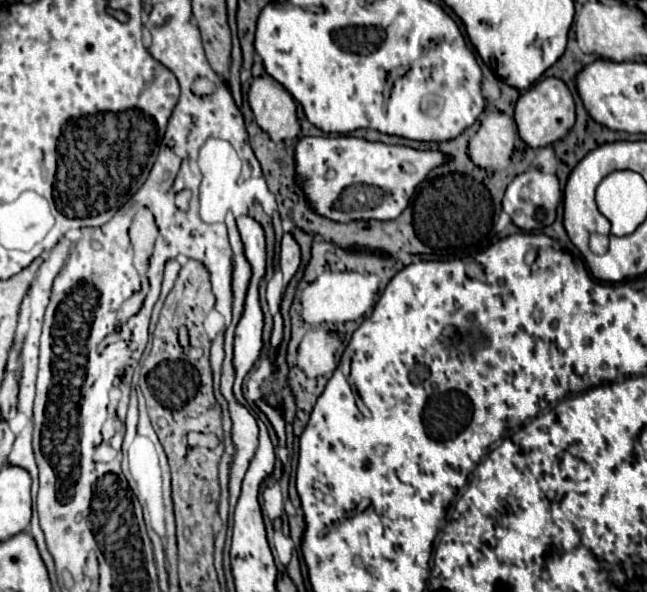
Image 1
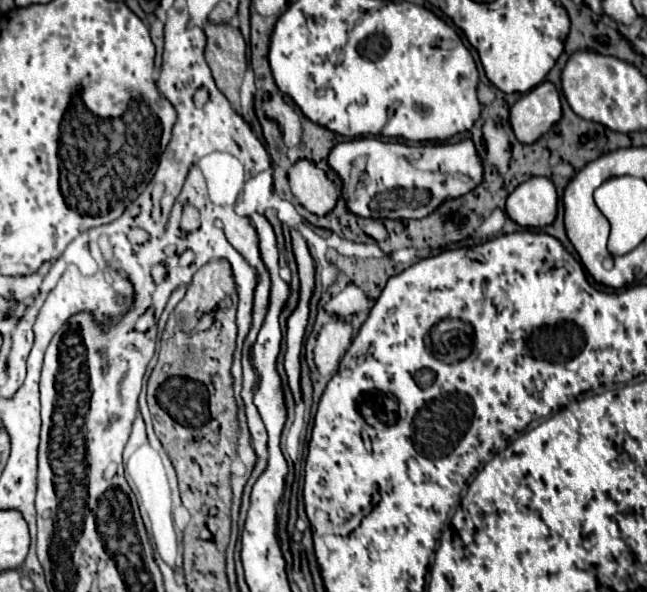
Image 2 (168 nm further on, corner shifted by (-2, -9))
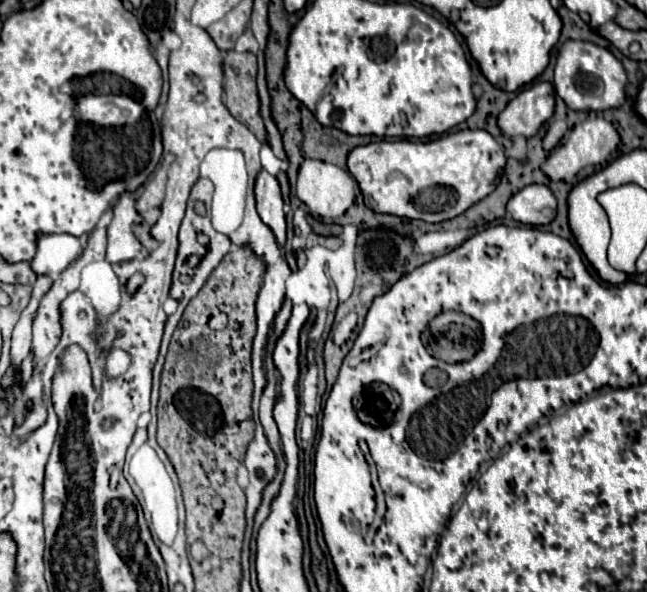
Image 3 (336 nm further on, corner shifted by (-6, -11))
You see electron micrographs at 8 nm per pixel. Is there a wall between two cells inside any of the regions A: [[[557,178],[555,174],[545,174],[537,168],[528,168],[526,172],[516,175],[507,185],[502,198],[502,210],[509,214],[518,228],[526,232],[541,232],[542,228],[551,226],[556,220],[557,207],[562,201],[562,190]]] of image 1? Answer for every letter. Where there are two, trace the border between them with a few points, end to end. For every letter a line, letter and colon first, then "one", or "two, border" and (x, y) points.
A: one

